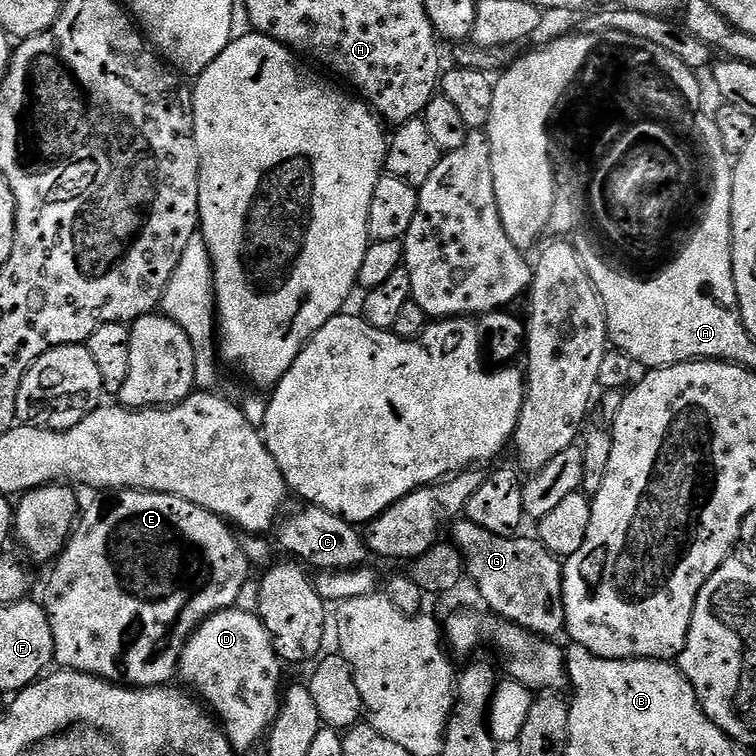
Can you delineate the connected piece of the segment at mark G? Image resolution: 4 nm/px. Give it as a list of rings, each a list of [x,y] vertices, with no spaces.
[[[467,518],[457,519],[451,528],[451,543],[464,557],[467,575],[477,584],[483,607],[489,613],[522,626],[535,636],[556,638],[559,632],[561,635],[565,631],[562,598],[564,566],[561,557],[546,550],[539,539],[523,540],[520,534],[490,534],[490,530],[482,530],[482,526]]]

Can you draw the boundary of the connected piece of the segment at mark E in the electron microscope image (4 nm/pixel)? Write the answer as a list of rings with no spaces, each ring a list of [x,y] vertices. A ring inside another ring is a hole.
[[[122,488],[93,496],[96,497],[89,504],[87,501],[83,505],[82,515],[72,533],[72,539],[55,561],[51,569],[52,577],[48,580],[46,607],[50,618],[50,630],[54,634],[55,663],[64,670],[85,672],[99,680],[108,680],[112,684],[123,684],[130,688],[158,688],[167,685],[171,681],[168,679],[177,675],[182,650],[200,624],[215,612],[233,607],[239,601],[236,599],[248,580],[248,572],[250,573],[248,559],[240,548],[237,533],[221,516],[214,515],[210,510],[202,510],[202,506],[194,506],[194,502],[186,502],[186,498],[178,498],[165,492],[143,492],[141,488]]]

